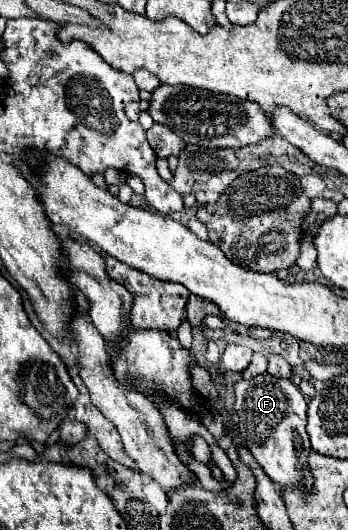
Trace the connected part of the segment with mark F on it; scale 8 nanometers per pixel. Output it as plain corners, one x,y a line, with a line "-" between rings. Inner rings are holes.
260,375
252,381
238,381
234,385
236,401
234,411
238,415
238,435
262,465
264,473
274,481
278,489
296,487
306,481
308,493
312,489
312,475
308,473
308,453
312,453
306,433
306,409
308,403
300,389
290,379
278,379
272,375

